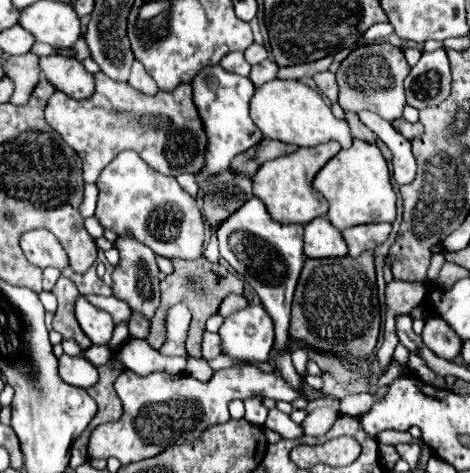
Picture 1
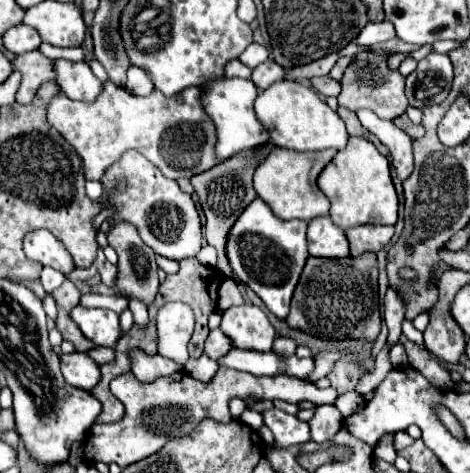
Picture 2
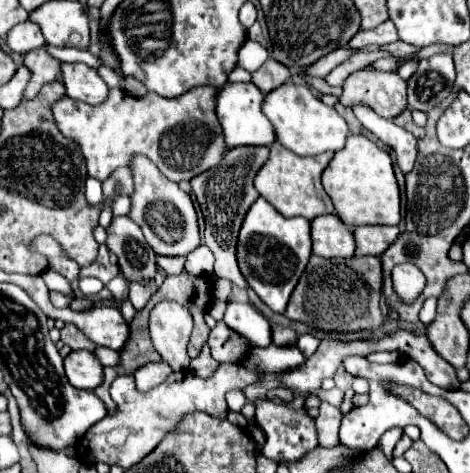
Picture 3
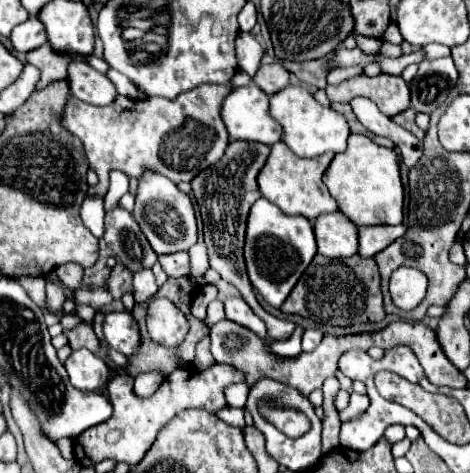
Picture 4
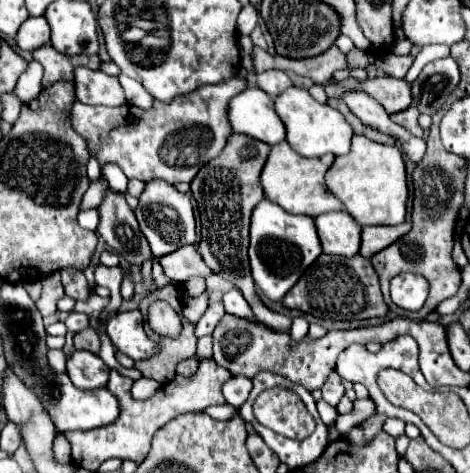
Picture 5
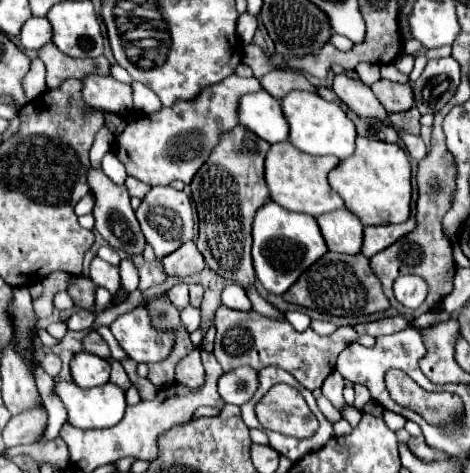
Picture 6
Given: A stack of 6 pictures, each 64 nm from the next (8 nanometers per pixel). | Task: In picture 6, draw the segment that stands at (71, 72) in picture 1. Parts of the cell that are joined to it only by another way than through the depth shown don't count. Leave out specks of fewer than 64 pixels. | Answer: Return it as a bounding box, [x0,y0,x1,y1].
[82,76,134,114]

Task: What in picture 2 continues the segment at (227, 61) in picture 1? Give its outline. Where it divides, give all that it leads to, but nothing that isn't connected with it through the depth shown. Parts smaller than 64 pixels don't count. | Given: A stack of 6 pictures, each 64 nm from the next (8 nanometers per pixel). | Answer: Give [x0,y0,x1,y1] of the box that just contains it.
[226,60,252,78]

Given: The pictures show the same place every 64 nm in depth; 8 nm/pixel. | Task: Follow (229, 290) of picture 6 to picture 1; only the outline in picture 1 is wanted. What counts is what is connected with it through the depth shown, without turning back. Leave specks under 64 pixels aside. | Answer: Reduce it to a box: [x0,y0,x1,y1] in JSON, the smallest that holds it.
[218,302,274,362]

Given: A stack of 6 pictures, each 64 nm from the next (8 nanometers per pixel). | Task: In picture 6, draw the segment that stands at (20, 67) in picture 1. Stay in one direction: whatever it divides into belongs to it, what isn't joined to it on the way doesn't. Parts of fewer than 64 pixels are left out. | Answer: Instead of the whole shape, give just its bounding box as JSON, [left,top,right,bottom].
[40,44,110,88]

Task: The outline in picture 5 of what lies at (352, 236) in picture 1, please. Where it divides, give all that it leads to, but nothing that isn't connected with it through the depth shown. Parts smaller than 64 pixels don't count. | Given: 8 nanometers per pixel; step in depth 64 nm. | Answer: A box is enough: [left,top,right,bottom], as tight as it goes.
[360,222,412,258]

